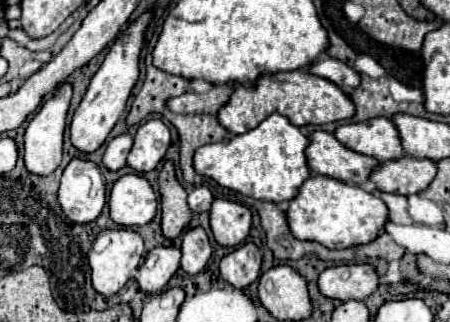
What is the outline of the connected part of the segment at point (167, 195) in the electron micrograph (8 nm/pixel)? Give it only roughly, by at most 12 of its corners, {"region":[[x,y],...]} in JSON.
{"region":[[174,164],[160,172],[162,234],[174,240],[192,220]]}

